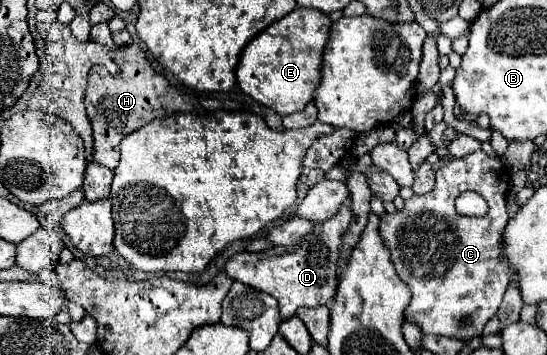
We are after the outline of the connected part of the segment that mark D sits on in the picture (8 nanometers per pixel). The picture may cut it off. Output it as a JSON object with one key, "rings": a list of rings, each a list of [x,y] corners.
{"rings":[[[341,211],[333,215],[329,221],[319,223],[319,233],[307,235],[297,247],[293,247],[283,255],[275,255],[269,251],[237,253],[227,261],[225,273],[231,279],[237,279],[249,287],[273,295],[279,301],[279,313],[283,319],[293,317],[299,307],[327,305],[329,301],[333,301],[337,291],[339,247],[341,247],[341,237],[345,235],[351,221],[353,221],[351,211]]]}

